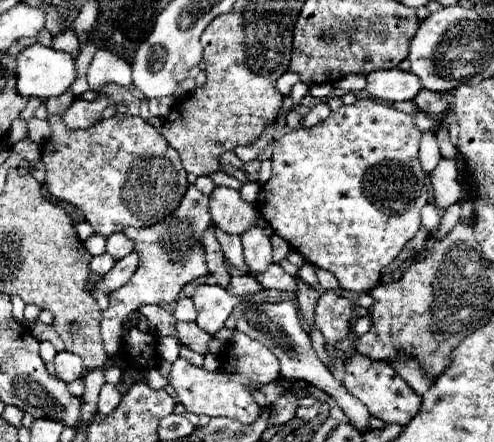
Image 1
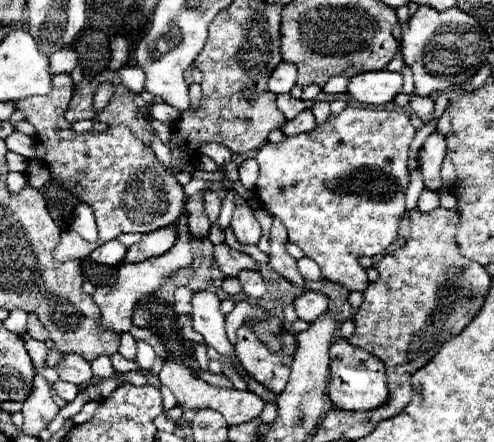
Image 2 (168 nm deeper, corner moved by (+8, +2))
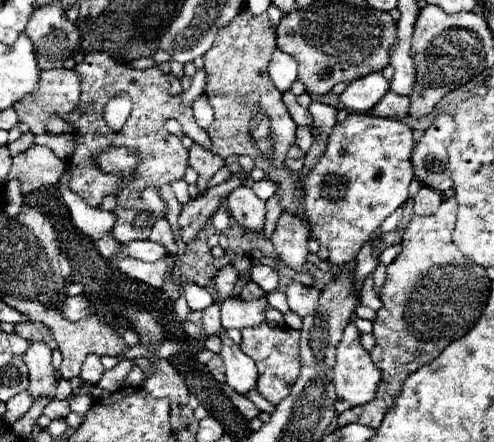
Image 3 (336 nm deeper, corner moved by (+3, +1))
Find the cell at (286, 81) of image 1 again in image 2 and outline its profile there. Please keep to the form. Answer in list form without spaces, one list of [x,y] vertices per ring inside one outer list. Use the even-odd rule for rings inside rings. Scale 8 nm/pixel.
[[[282,61],[268,79],[268,89],[280,95],[280,93],[290,93],[294,85],[296,85],[296,65]]]

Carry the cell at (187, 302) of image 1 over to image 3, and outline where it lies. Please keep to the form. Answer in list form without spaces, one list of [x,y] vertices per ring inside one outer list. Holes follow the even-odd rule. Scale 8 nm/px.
[[[187,282],[183,286],[183,296],[191,310],[205,310],[207,306],[213,304],[213,296],[209,294],[209,290],[203,286],[197,286],[195,282]]]

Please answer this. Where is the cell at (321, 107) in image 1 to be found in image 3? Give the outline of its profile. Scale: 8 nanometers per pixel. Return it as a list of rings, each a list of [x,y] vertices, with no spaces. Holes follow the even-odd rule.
[[[299,126],[299,128],[297,128],[297,146],[299,146],[303,152],[307,152],[307,150],[311,148],[311,144],[313,144],[311,128],[307,128],[307,126]]]

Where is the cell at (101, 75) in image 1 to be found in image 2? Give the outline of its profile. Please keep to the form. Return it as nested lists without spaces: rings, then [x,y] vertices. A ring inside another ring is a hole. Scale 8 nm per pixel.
[[[126,65],[118,71],[118,75],[120,75],[120,83],[128,91],[132,91],[132,93],[142,93],[144,91],[144,73],[140,73],[140,69]]]

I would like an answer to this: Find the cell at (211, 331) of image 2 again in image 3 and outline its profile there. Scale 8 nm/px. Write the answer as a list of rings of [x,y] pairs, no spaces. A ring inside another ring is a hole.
[[[225,330],[219,334],[223,348],[221,348],[221,358],[225,362],[225,382],[237,392],[247,396],[255,386],[257,386],[257,366],[255,362],[241,352],[237,344],[229,340]]]

